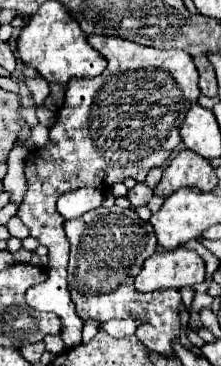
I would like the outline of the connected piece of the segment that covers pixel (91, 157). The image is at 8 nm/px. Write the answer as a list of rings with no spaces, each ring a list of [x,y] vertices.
[[[88,36],[88,42],[92,48],[96,48],[106,60],[106,70],[88,80],[74,80],[66,86],[64,106],[60,108],[56,116],[56,124],[50,128],[50,144],[44,148],[32,148],[26,158],[26,180],[28,180],[28,192],[24,202],[20,204],[16,216],[24,222],[24,226],[30,230],[30,236],[36,238],[40,244],[48,248],[48,278],[42,284],[36,284],[26,292],[26,302],[30,308],[38,312],[54,312],[60,316],[64,328],[60,338],[64,340],[66,348],[74,348],[82,342],[82,320],[76,314],[68,280],[66,280],[66,266],[68,266],[68,240],[64,234],[64,218],[56,210],[56,200],[60,194],[92,186],[100,192],[108,192],[110,184],[122,182],[124,178],[134,178],[142,182],[152,166],[162,166],[170,154],[176,150],[180,140],[180,126],[188,112],[188,108],[198,100],[200,88],[198,88],[198,70],[192,62],[192,56],[184,50],[158,50],[140,46],[136,42],[118,38],[118,36]]]

